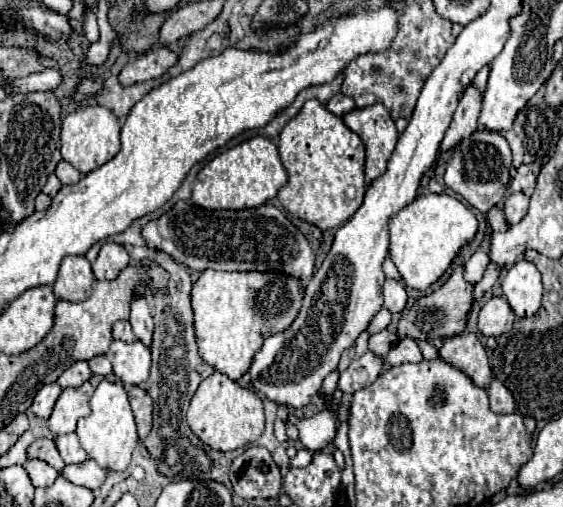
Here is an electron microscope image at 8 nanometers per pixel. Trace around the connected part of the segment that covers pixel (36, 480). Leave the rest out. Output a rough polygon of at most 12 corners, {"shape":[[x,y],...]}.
{"shape":[[31,459],[25,469],[35,487],[51,487],[57,471],[41,459]]}

